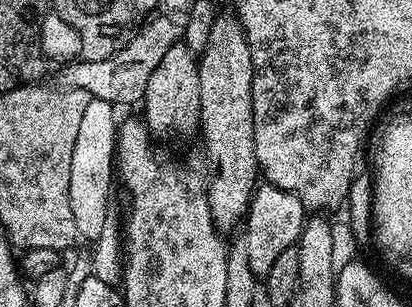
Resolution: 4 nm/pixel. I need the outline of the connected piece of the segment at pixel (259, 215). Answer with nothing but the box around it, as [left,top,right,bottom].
[241,182,308,277]

